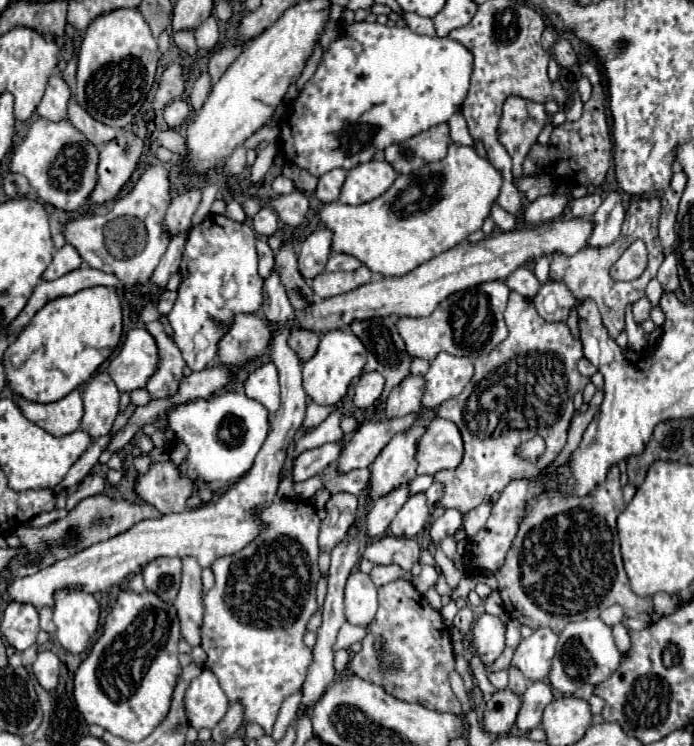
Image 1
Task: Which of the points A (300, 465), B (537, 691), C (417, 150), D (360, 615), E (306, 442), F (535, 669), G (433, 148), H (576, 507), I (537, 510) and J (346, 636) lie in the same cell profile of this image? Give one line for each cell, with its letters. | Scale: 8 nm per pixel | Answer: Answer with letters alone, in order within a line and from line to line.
A
B
C G
D
E
F
H I
J

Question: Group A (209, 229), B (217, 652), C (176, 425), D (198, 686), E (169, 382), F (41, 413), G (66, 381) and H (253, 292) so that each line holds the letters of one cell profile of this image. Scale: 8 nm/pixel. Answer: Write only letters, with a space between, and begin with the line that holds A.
A H
B
C
D
E
F
G

